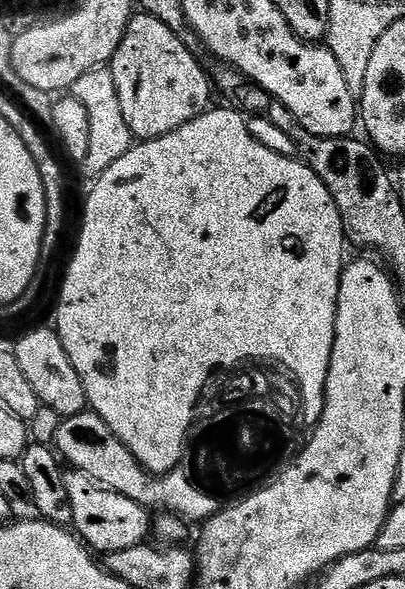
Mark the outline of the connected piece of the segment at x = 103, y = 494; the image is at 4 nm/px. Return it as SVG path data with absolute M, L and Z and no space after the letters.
M70 471L65 474L68 499L71 501L73 528L76 530L79 538L95 554L105 555L107 553L115 553L116 551L128 551L130 547L136 547L143 544L151 536L152 533L152 517L146 514L146 509L142 505L137 505L133 496L125 493L117 493L114 490L105 489L97 482L90 480L88 474L77 471Z

